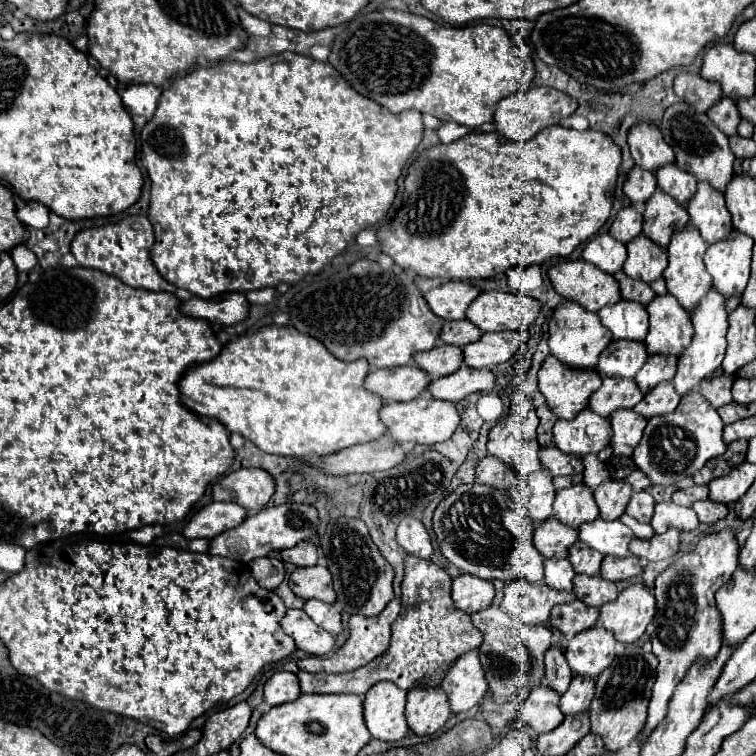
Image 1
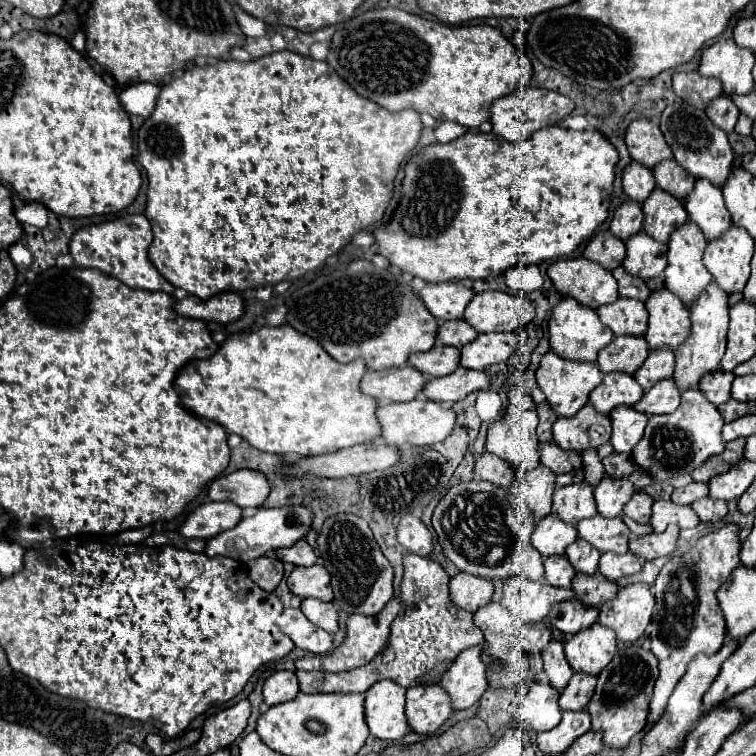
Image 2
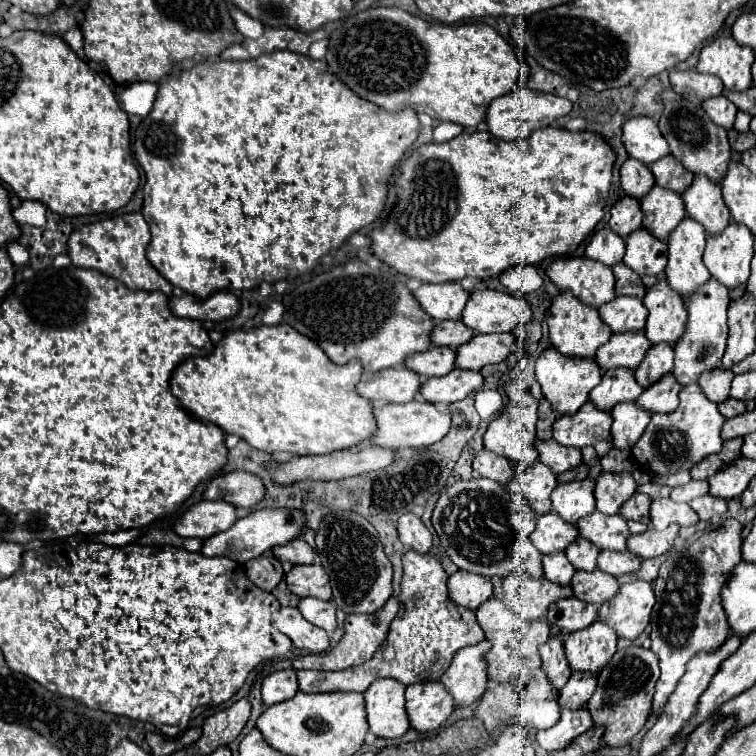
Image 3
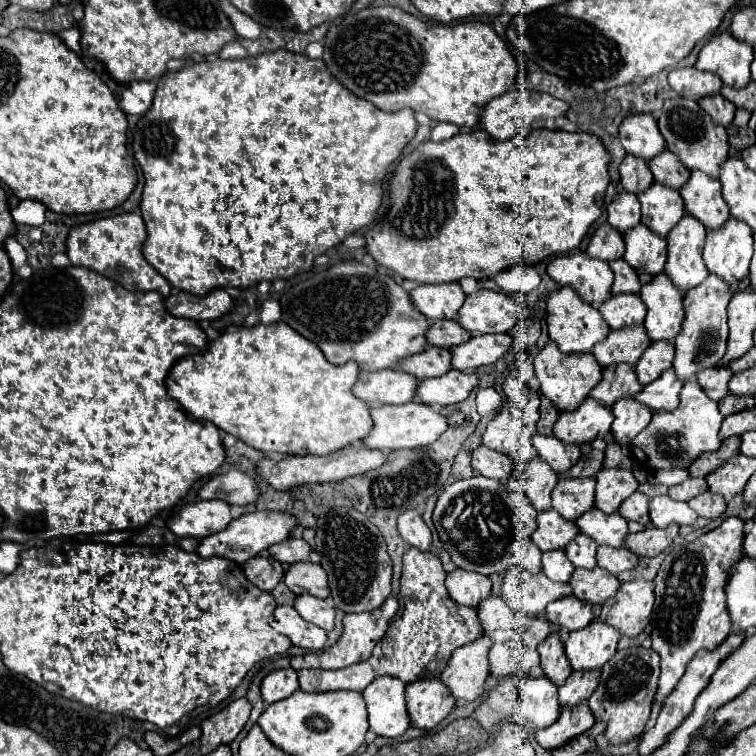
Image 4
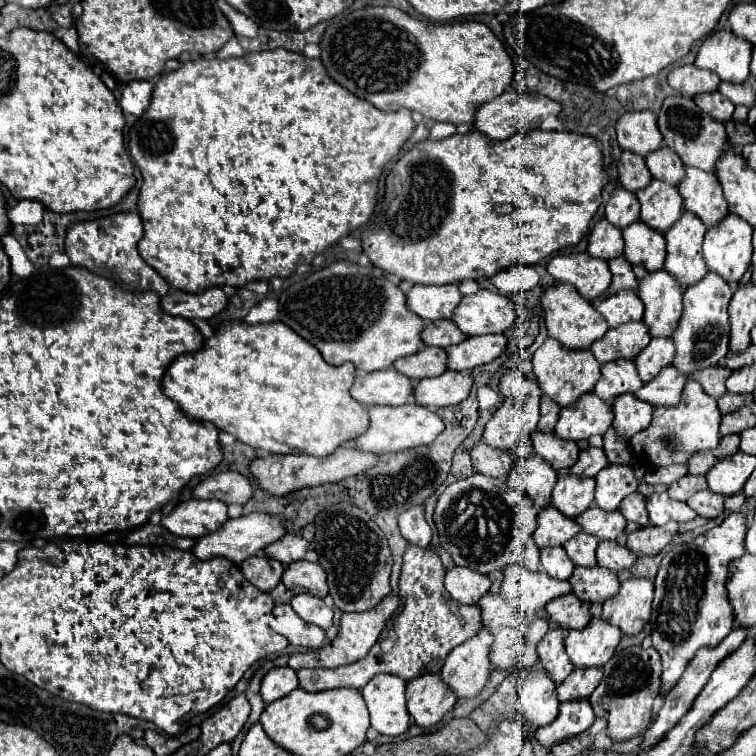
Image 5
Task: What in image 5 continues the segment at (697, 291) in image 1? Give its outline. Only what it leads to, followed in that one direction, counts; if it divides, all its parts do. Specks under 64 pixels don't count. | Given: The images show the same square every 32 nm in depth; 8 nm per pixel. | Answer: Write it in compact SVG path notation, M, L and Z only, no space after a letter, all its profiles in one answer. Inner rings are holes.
M682 212L680 220L674 222L666 232L666 260L664 268L680 282L682 288L688 284L696 284L704 278L708 268L704 270L702 258L702 240L706 226L692 212Z

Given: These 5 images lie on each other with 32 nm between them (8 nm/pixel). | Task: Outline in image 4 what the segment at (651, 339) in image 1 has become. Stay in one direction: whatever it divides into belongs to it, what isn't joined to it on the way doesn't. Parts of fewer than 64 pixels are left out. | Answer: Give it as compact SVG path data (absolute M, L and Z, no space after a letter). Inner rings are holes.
M658 272L650 282L642 284L640 298L646 304L644 326L650 340L674 340L684 320L684 294L672 284L666 272Z

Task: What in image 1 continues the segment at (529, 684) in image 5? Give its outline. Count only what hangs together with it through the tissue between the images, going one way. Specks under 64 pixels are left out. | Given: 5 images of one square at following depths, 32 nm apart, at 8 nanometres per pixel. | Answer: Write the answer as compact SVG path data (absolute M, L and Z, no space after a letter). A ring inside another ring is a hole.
M548 684L534 686L530 696L524 700L522 708L518 710L516 720L522 724L516 724L516 726L534 734L550 732L552 728L560 726L560 720L564 720L564 714L558 708L558 698L560 694L556 694Z

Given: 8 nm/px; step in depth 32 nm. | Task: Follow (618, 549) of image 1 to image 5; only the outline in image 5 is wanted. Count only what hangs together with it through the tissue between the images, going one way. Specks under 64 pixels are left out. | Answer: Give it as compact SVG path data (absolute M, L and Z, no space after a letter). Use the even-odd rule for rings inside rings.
M596 506L576 516L576 522L582 526L584 532L596 536L598 540L612 540L612 542L616 542L616 538L624 532L626 526L626 518L618 510L604 512L602 508Z

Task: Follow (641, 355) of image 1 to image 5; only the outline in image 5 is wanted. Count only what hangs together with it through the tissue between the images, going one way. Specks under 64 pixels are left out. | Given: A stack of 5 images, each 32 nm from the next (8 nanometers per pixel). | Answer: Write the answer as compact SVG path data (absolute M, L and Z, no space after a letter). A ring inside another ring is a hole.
M644 320L628 322L622 326L610 328L600 340L596 340L596 344L592 344L592 352L600 364L620 360L620 358L634 360L640 348L648 346L650 340L652 336Z

